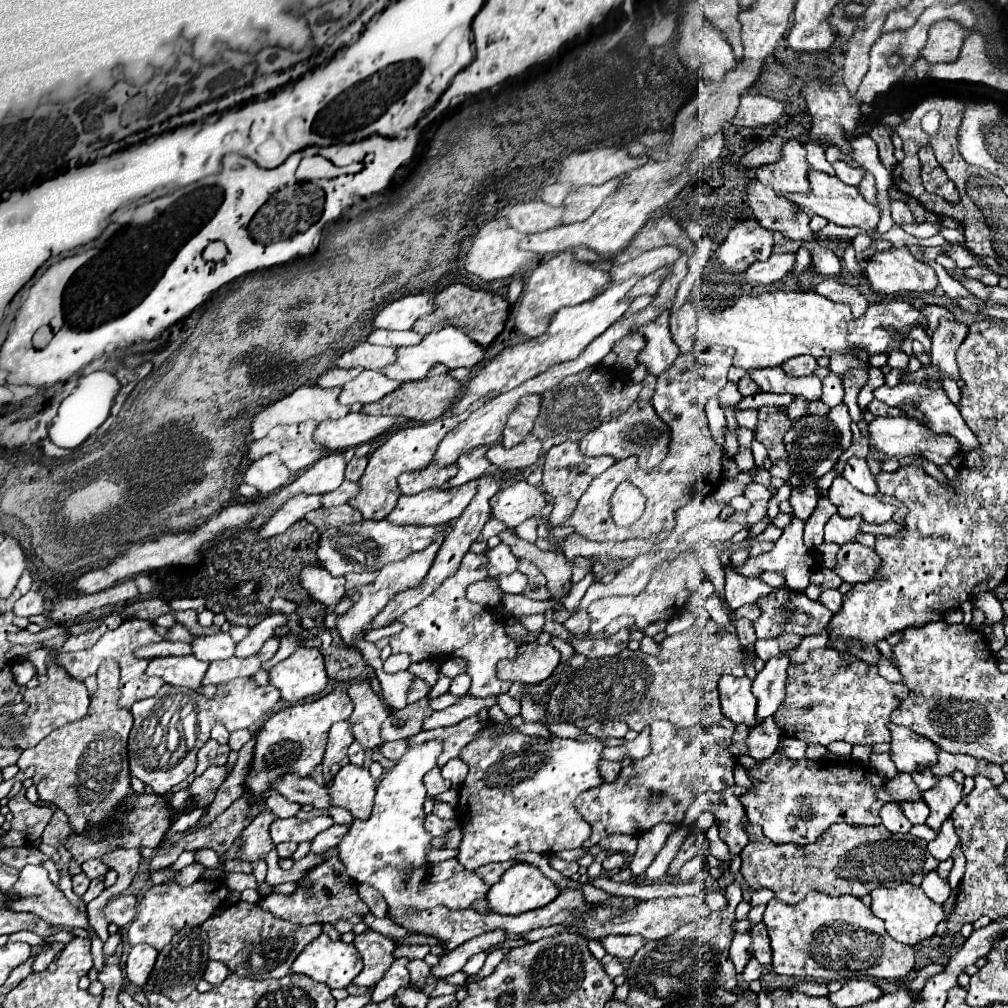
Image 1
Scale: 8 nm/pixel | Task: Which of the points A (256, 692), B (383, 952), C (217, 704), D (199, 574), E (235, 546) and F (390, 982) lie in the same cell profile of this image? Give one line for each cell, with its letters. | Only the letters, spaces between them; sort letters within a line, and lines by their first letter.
A C
B
D E
F

